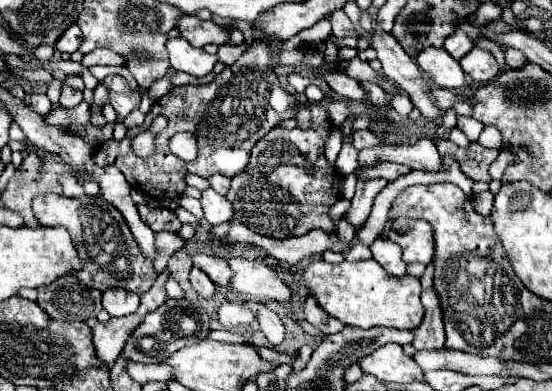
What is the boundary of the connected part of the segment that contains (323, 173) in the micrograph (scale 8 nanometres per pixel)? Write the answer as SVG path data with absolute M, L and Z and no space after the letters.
M310 104L308 108L312 112L312 126L308 130L272 128L266 138L254 144L250 164L232 178L230 192L226 194L234 206L234 218L262 236L290 238L314 228L332 234L336 228L328 216L328 206L340 198L342 176L324 158L324 140L330 120L324 106Z

